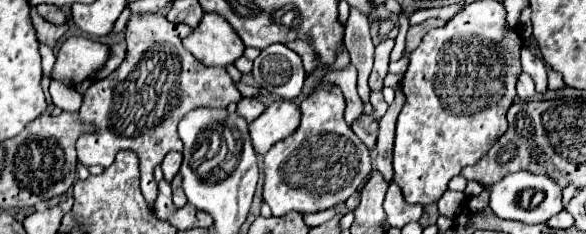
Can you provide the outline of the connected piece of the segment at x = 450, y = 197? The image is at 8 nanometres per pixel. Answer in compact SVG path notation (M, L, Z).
M447 191L441 199L439 199L439 213L445 217L455 217L457 213L461 213L465 203L465 195L463 193L455 193L455 191Z

